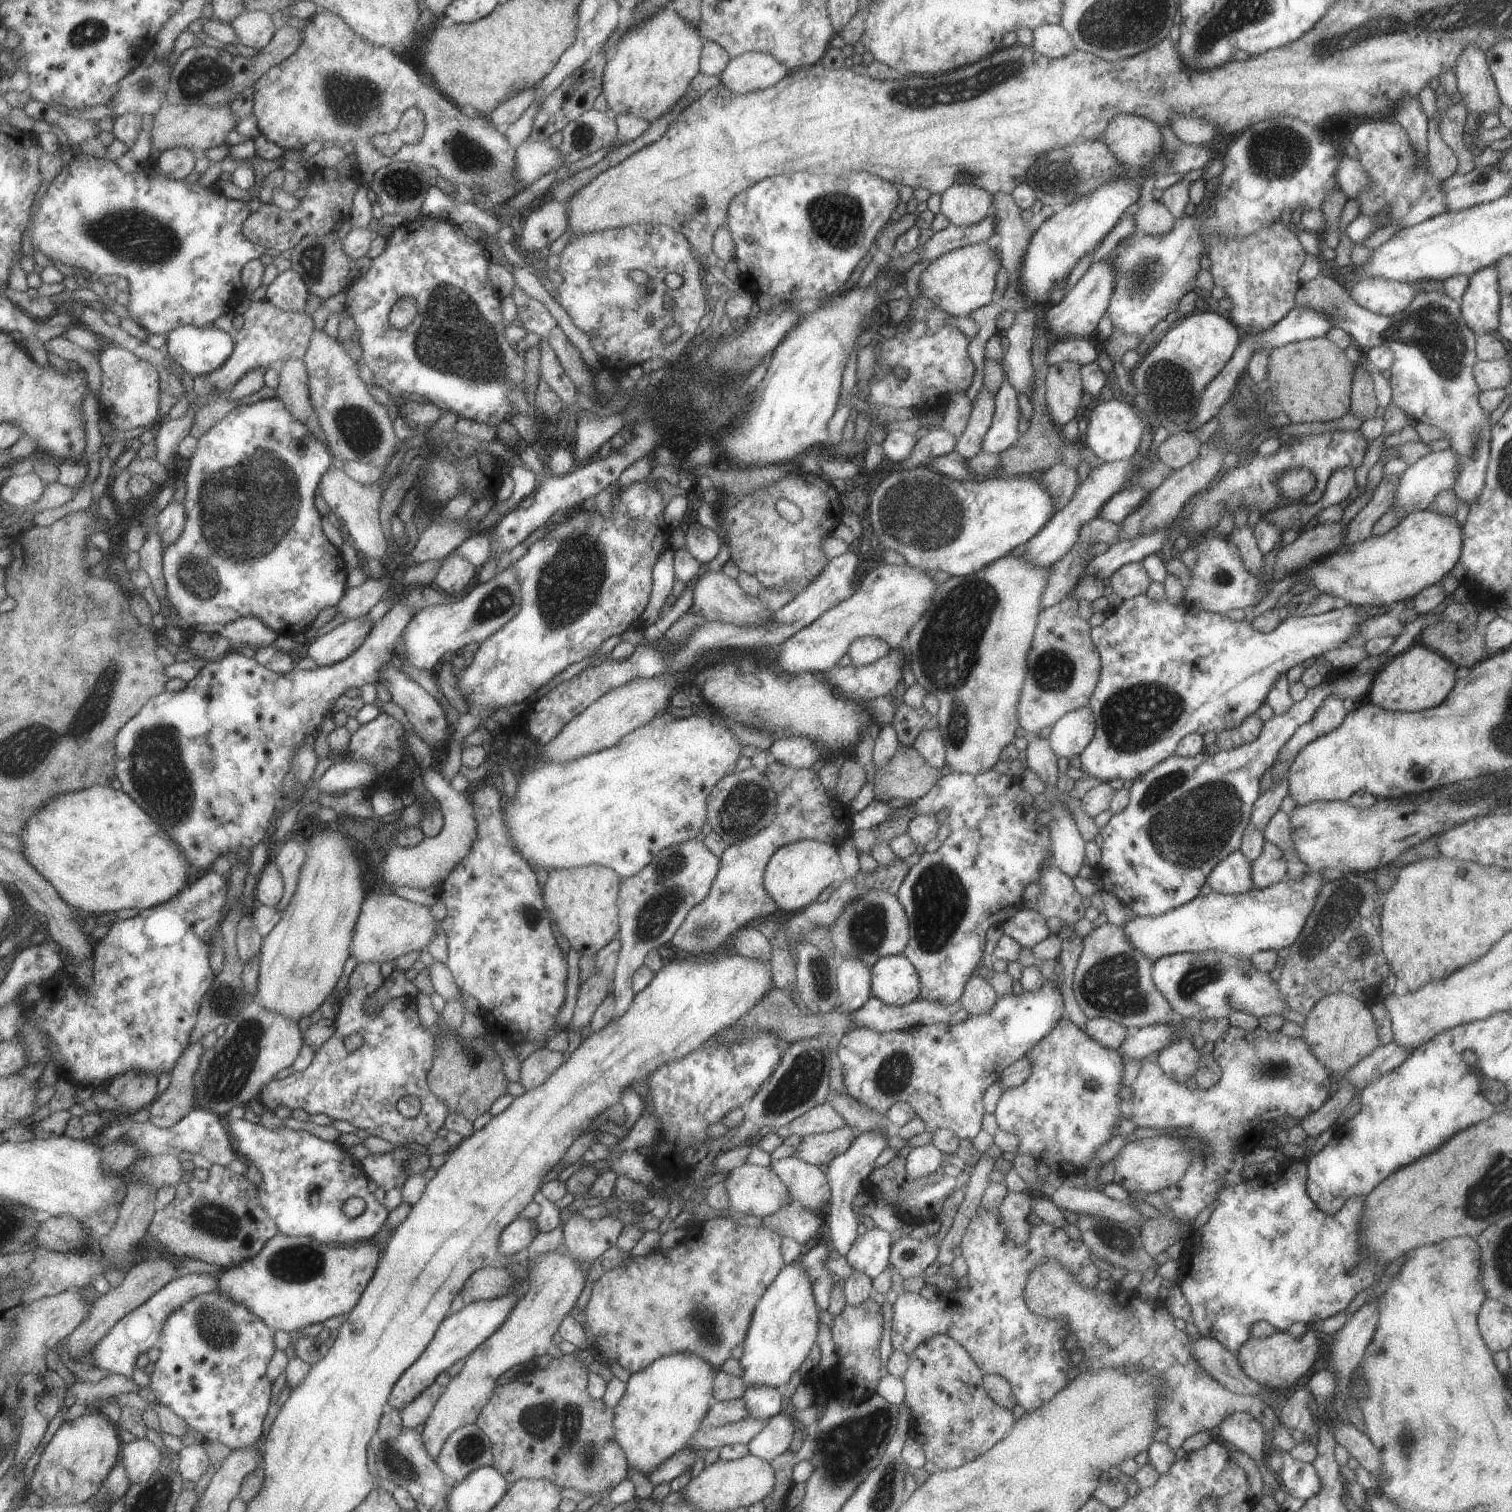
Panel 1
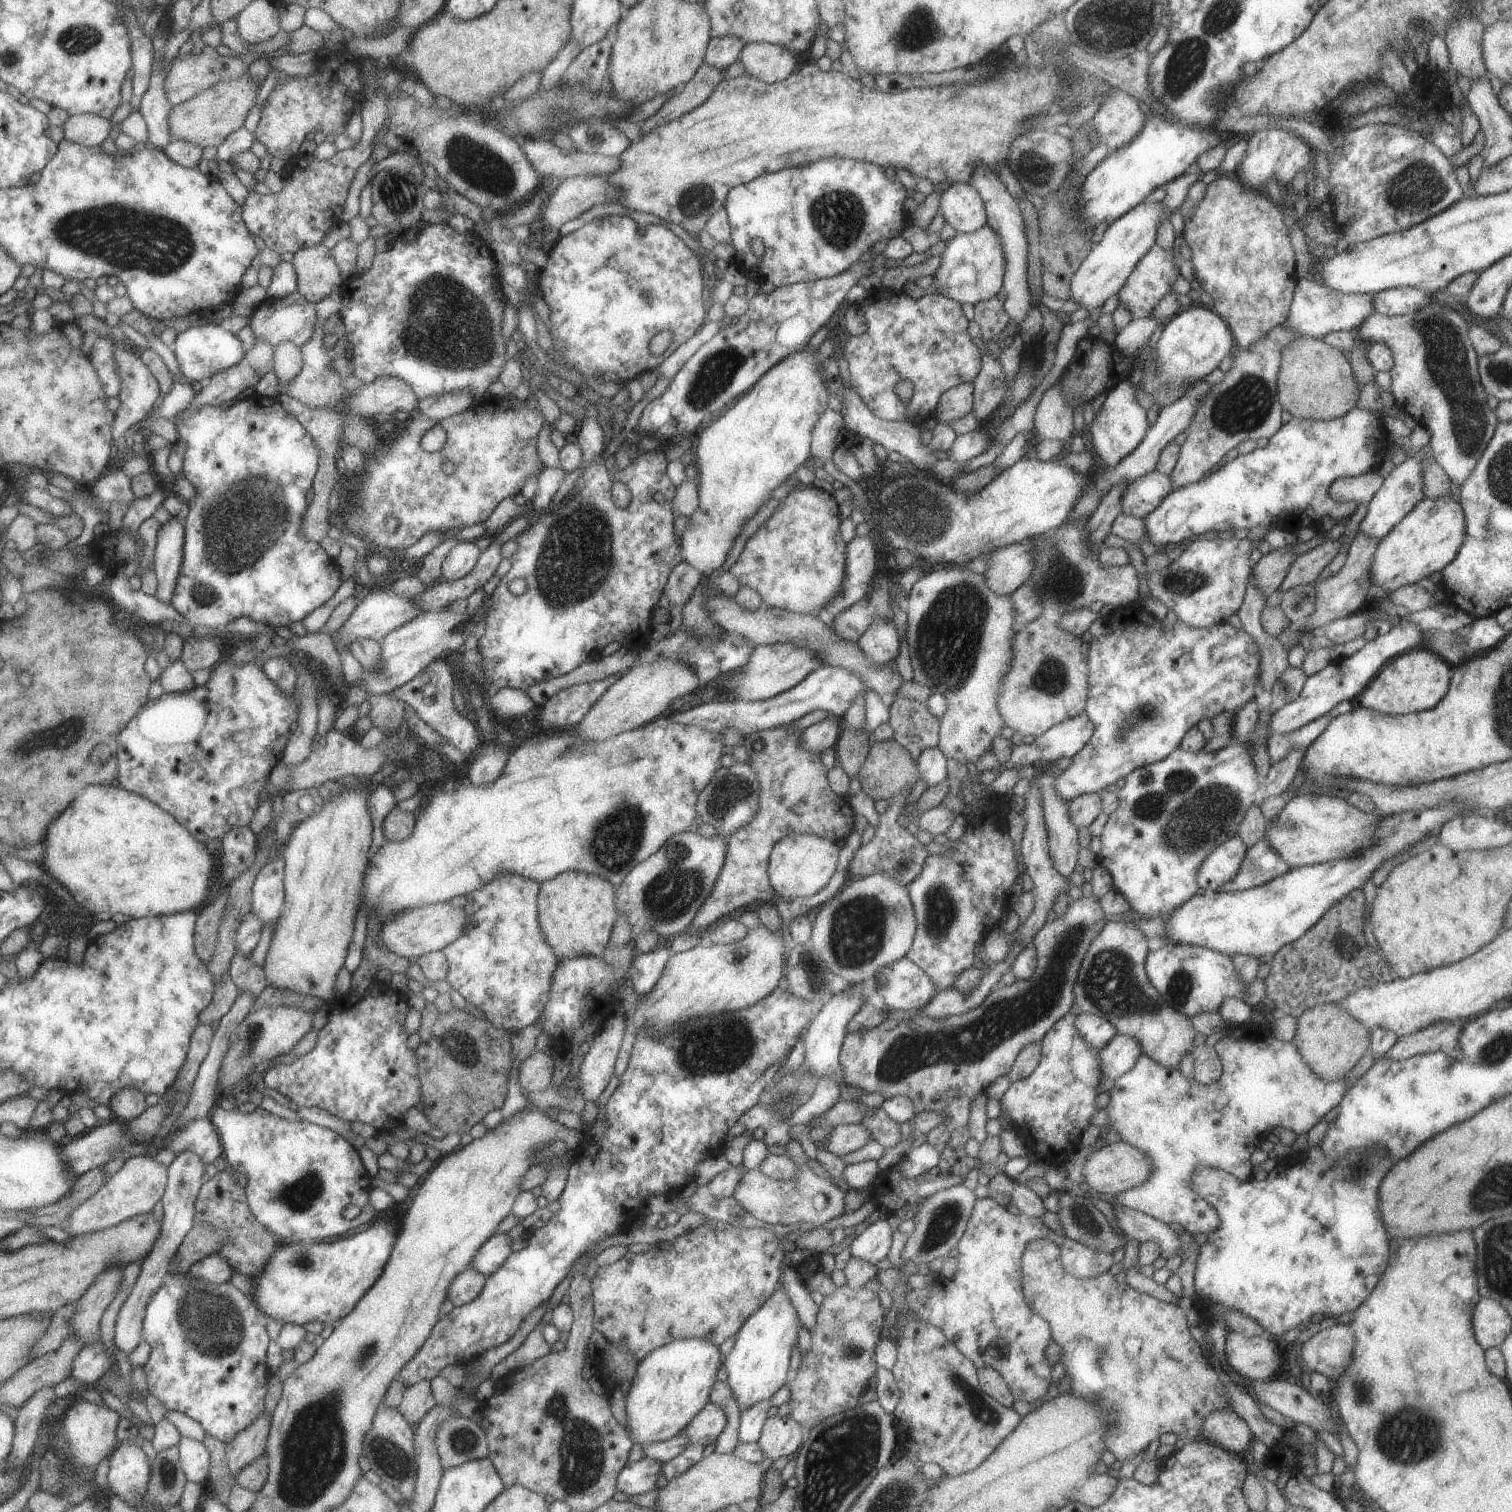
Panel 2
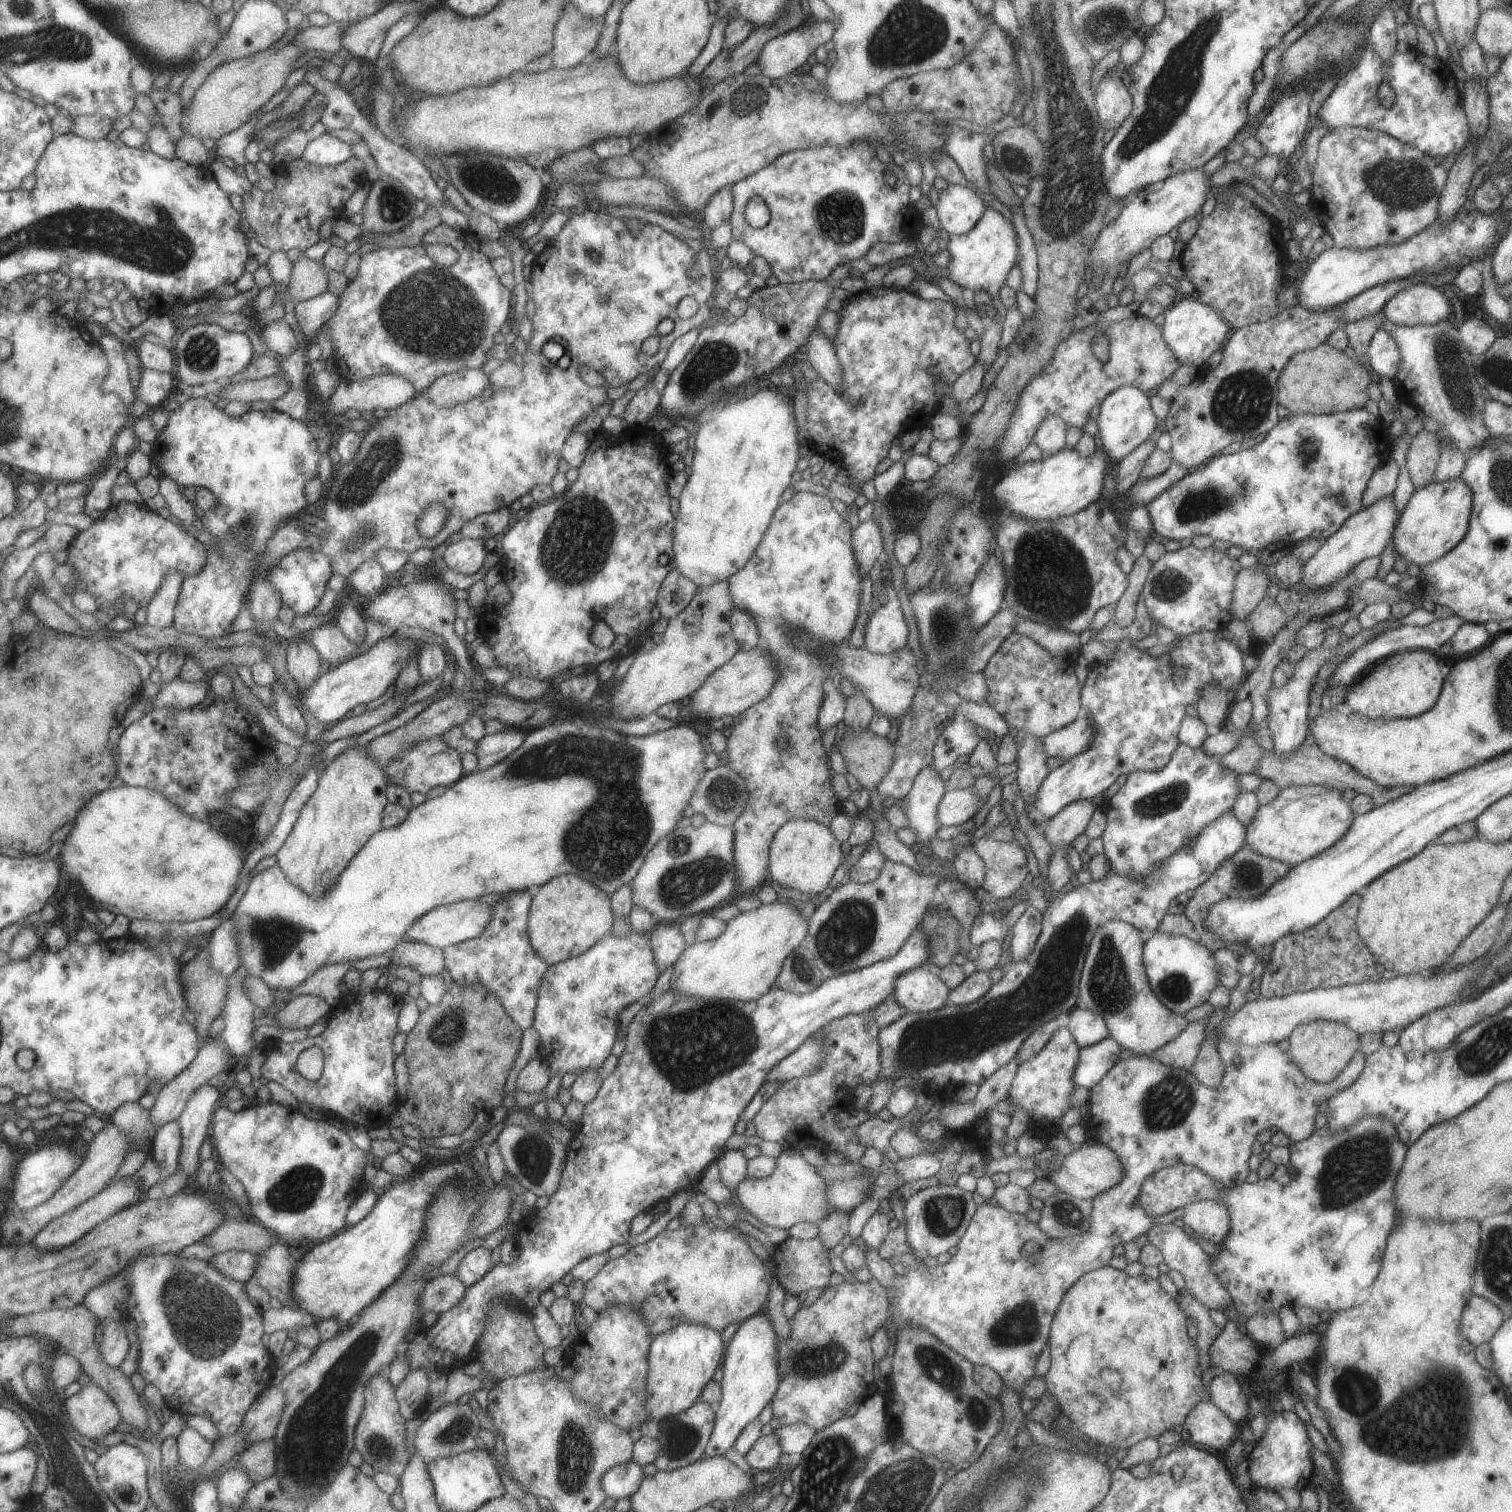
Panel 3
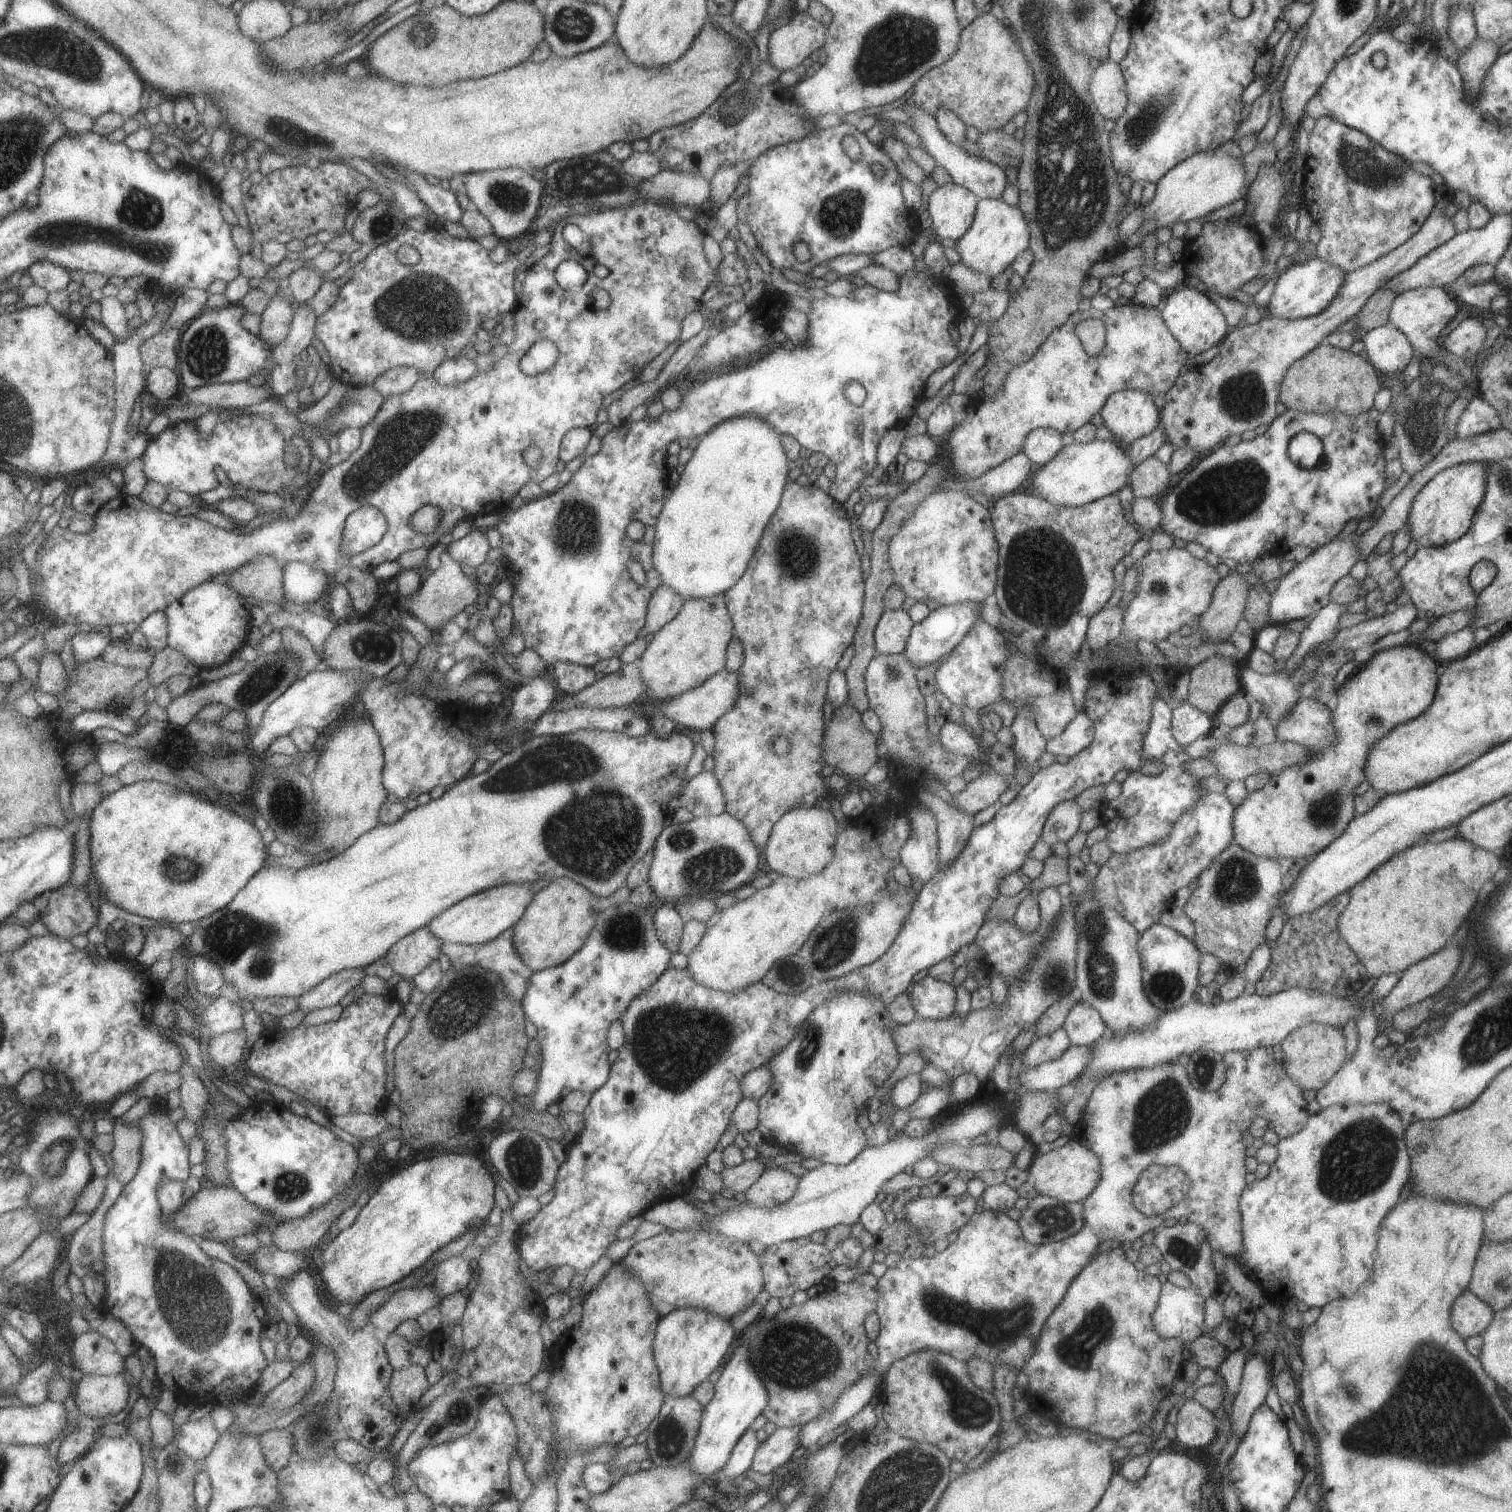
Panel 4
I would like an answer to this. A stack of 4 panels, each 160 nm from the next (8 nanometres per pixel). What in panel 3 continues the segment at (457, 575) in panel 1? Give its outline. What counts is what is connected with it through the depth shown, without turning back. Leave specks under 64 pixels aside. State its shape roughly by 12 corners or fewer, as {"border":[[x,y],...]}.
{"border":[[462,538],[445,548],[442,563],[469,575],[486,554],[482,540]]}

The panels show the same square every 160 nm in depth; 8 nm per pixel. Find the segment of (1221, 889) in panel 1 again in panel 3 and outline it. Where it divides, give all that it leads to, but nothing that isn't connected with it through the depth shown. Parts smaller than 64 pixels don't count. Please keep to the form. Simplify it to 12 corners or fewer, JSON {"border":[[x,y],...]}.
{"border":[[1219,815],[1150,875],[1058,893],[1027,958],[966,1005],[879,1027],[876,1081],[979,1086],[1077,1006],[1104,922],[1156,931],[1245,844]]}

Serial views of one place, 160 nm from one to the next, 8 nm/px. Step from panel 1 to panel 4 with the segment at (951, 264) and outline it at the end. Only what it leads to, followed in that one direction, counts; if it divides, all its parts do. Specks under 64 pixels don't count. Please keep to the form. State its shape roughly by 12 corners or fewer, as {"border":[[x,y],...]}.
{"border":[[978,199],[954,249],[990,281],[1028,248],[1018,207]]}

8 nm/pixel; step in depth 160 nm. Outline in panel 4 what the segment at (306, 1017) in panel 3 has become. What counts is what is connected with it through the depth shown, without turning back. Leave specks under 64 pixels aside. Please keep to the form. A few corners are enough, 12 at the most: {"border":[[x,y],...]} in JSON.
{"border":[[343,969],[298,997],[300,1010],[337,1004],[360,984],[362,969]]}

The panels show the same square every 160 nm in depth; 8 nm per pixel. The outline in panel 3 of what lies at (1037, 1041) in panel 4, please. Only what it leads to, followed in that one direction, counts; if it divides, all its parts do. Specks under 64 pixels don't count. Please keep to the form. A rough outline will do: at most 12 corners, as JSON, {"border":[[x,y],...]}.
{"border":[[1059,1027],[1016,1068],[1012,1107],[1044,1143],[1072,1108],[1080,1046]]}

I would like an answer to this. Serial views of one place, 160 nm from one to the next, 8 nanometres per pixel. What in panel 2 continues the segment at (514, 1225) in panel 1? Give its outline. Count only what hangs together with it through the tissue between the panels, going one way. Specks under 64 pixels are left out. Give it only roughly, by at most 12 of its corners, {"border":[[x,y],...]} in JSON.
{"border":[[516,1232],[490,1236],[469,1268],[487,1277],[512,1253]]}

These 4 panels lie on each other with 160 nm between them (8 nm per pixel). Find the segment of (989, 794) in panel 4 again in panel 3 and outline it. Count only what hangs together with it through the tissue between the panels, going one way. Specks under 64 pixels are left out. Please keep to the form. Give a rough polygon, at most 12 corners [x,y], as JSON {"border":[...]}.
{"border":[[973,788],[946,790],[940,826],[959,826],[981,808]]}

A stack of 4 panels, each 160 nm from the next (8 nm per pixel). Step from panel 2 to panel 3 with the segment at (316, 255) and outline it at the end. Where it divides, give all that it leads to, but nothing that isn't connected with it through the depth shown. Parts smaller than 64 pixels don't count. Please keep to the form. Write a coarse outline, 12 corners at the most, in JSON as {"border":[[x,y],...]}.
{"border":[[300,256],[287,286],[293,303],[328,290],[328,269]]}

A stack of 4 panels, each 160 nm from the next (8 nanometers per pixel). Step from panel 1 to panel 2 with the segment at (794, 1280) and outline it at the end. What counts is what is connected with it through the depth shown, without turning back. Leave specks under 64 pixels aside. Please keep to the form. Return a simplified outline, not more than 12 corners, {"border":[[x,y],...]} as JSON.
{"border":[[778,1286],[723,1357],[740,1412],[790,1377],[801,1328]]}

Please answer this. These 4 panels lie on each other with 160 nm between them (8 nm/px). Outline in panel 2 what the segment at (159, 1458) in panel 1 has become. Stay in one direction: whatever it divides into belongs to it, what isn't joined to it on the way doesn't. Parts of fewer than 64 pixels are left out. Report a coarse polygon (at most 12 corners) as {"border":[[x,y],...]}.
{"border":[[145,1449],[110,1456],[109,1490],[140,1507],[151,1480]]}

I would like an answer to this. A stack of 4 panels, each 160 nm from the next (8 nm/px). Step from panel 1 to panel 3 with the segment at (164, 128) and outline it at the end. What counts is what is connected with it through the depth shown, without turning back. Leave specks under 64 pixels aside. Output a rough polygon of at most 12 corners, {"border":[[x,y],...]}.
{"border":[[290,42],[220,64],[184,109],[186,134],[217,141],[285,86]]}

